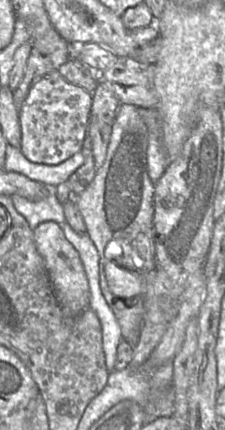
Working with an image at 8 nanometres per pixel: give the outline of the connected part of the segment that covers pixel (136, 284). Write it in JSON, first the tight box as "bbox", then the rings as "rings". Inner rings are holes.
{"bbox":[105,259,144,298],"rings":[[[111,259],[106,263],[105,271],[106,278],[111,292],[119,298],[133,298],[136,295],[143,295],[144,285],[140,279],[141,276],[137,276],[133,271],[138,270],[138,266],[135,268],[120,267],[121,264],[114,262]]]}

